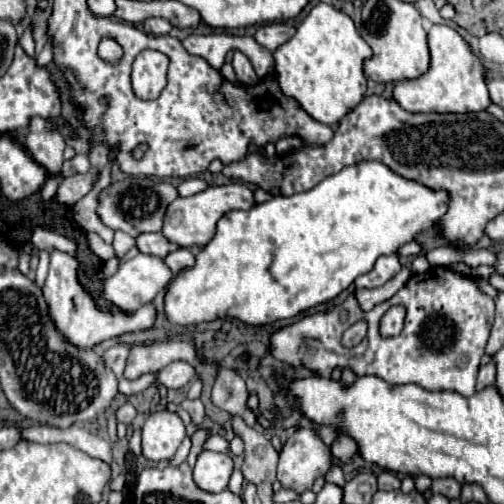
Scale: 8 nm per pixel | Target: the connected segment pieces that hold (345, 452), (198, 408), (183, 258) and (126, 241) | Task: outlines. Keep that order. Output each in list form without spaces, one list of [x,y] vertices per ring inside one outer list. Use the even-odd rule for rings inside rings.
[[[339,433],[339,441],[331,447],[331,451],[333,451],[333,455],[335,455],[337,459],[349,461],[349,459],[357,453],[357,445],[355,445],[353,439],[349,439],[349,437],[345,437],[345,435]]]
[[[185,399],[185,401],[181,403],[181,407],[191,415],[191,421],[193,421],[197,427],[203,423],[203,419],[205,419],[205,407],[203,407],[203,403],[201,403],[199,399],[195,399],[195,401]]]
[[[179,249],[179,251],[169,253],[169,255],[165,257],[165,263],[167,263],[169,269],[177,275],[179,271],[193,267],[193,263],[195,263],[195,255],[193,255],[189,249]]]
[[[117,231],[117,233],[115,233],[113,249],[115,249],[115,253],[117,253],[119,257],[123,257],[133,245],[135,245],[135,243],[133,243],[133,237],[131,237],[131,235],[125,235],[123,231]]]

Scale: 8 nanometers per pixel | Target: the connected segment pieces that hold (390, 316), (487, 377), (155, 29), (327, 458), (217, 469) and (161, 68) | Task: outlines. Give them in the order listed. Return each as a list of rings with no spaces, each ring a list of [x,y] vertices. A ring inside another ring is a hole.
[[[391,307],[381,321],[381,335],[389,335],[389,337],[399,335],[403,329],[403,319],[405,319],[403,307]]]
[[[487,363],[479,369],[479,377],[477,377],[477,391],[483,391],[485,387],[495,383],[495,363]]]
[[[151,17],[151,19],[147,19],[143,23],[143,29],[147,33],[151,33],[151,35],[167,35],[173,29],[173,25],[167,19],[155,19],[155,17]]]
[[[297,429],[279,453],[277,479],[283,489],[303,493],[311,489],[313,479],[325,475],[331,465],[331,453],[313,429]]]
[[[201,451],[193,467],[193,481],[203,491],[219,493],[227,489],[231,471],[233,471],[233,461],[227,453]]]
[[[143,51],[137,55],[131,71],[131,87],[139,99],[157,99],[167,83],[169,57],[161,51]]]

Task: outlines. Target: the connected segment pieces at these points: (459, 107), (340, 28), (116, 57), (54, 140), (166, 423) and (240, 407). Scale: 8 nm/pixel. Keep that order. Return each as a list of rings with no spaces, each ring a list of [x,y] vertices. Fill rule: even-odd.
[[[433,25],[429,29],[431,67],[425,75],[395,83],[395,101],[413,113],[475,113],[491,105],[487,91],[487,69],[473,53],[471,45],[449,25]]]
[[[325,3],[315,5],[297,27],[297,33],[273,53],[281,91],[297,99],[315,121],[329,127],[335,127],[365,97],[367,77],[363,63],[371,57],[373,51],[355,29],[353,19]]]
[[[111,37],[101,39],[97,51],[99,51],[99,57],[101,57],[103,61],[111,63],[111,65],[117,65],[117,63],[121,61],[121,55],[123,55],[123,47],[121,47],[115,39],[111,39]]]
[[[41,117],[31,119],[25,137],[25,149],[37,163],[41,163],[47,169],[49,175],[61,171],[65,141],[53,119],[41,119]]]
[[[155,411],[143,425],[143,457],[149,461],[171,459],[185,437],[185,425],[177,413]]]
[[[219,369],[213,387],[213,403],[231,415],[239,415],[249,427],[257,425],[257,415],[247,407],[249,391],[233,369]]]

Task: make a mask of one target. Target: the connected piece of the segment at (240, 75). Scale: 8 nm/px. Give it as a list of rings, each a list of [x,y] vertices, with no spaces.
[[[235,51],[235,55],[233,55],[233,63],[231,63],[231,65],[233,65],[233,69],[235,69],[237,79],[239,79],[243,85],[253,85],[253,83],[259,81],[257,73],[253,71],[251,61],[249,61],[241,51]]]

